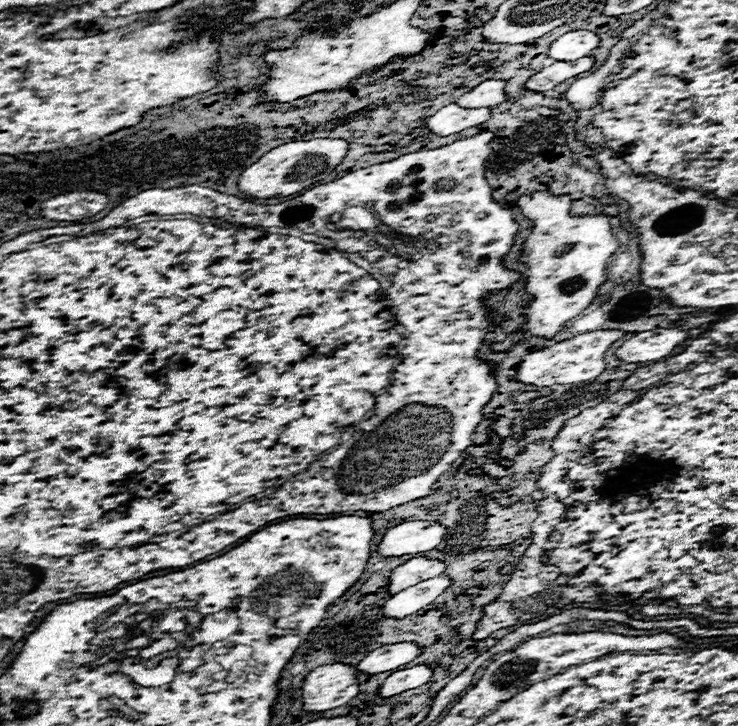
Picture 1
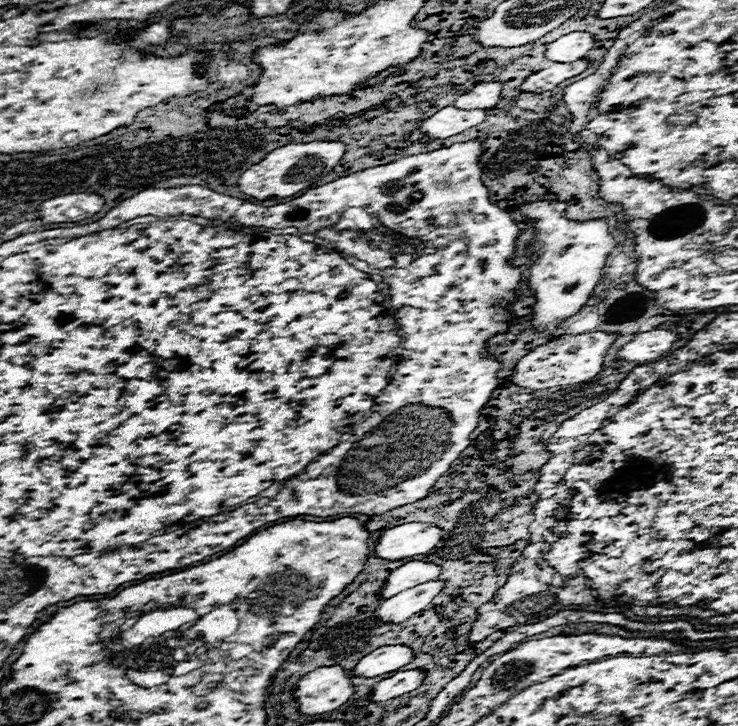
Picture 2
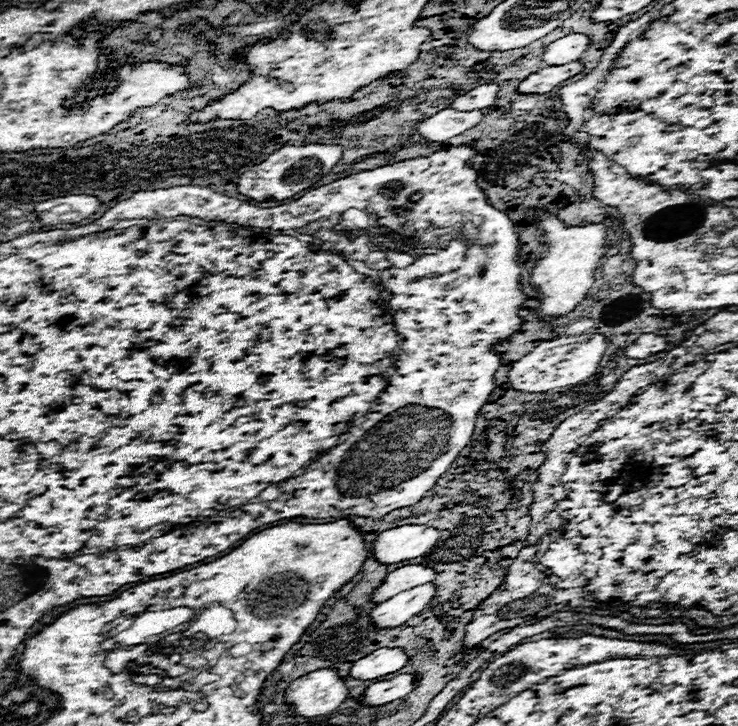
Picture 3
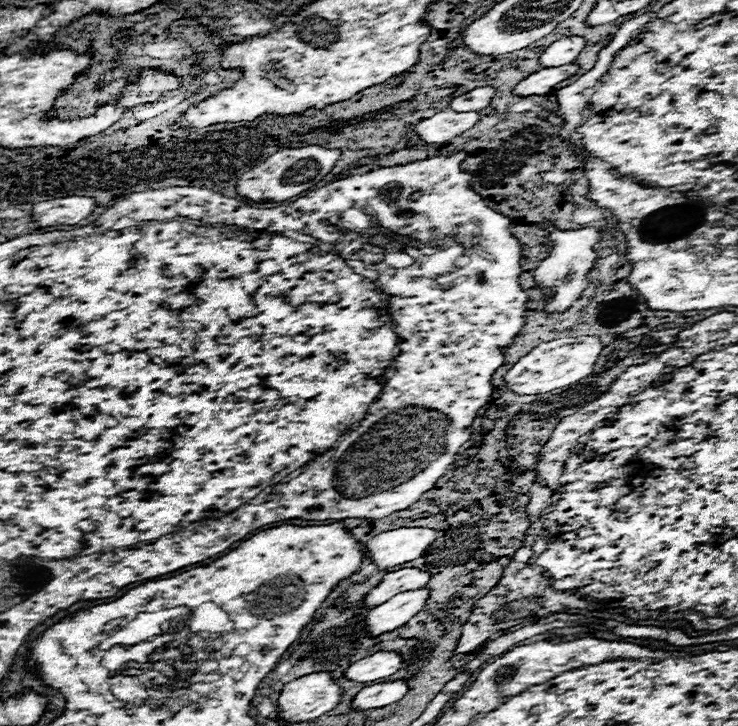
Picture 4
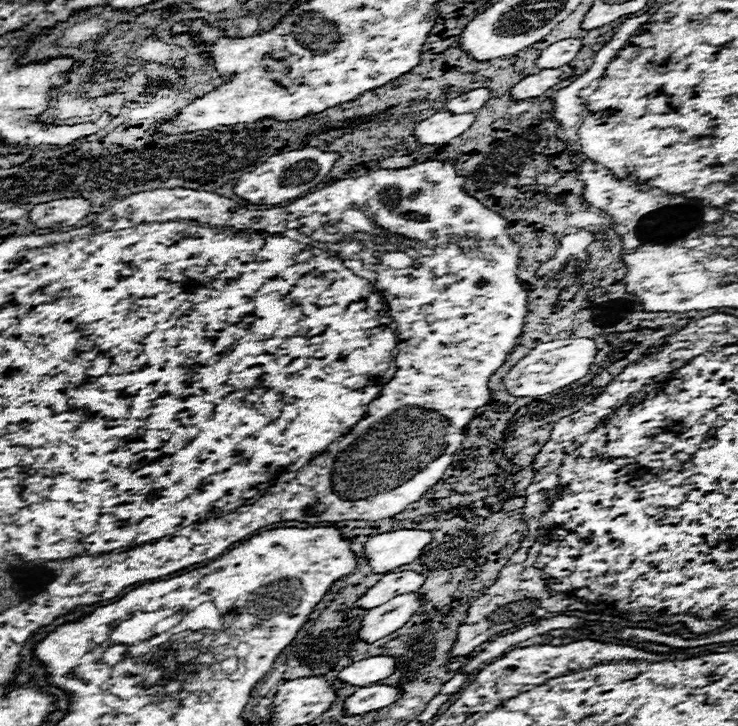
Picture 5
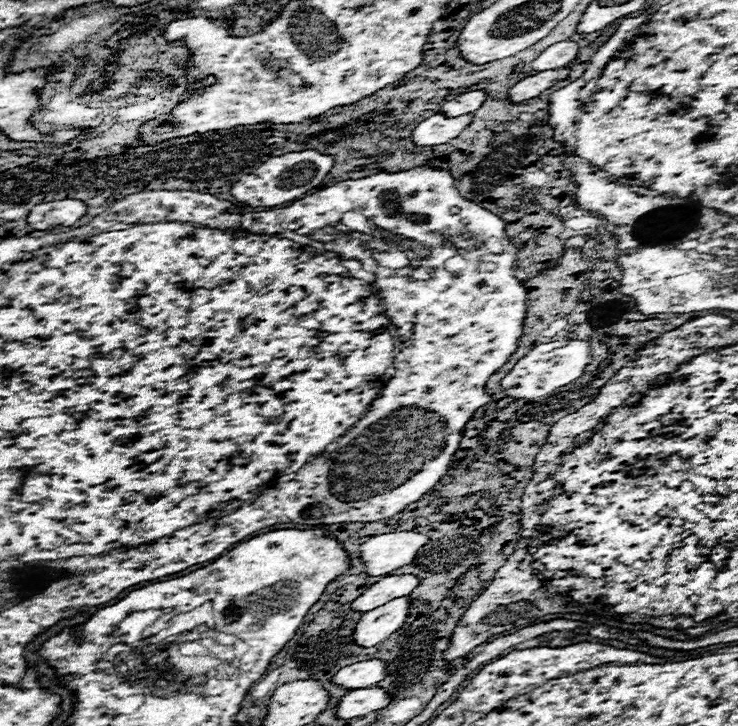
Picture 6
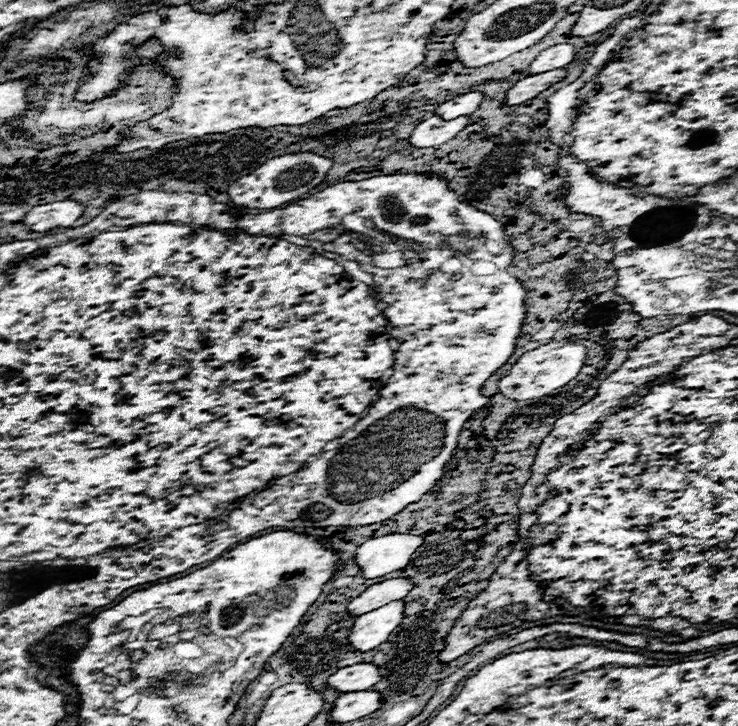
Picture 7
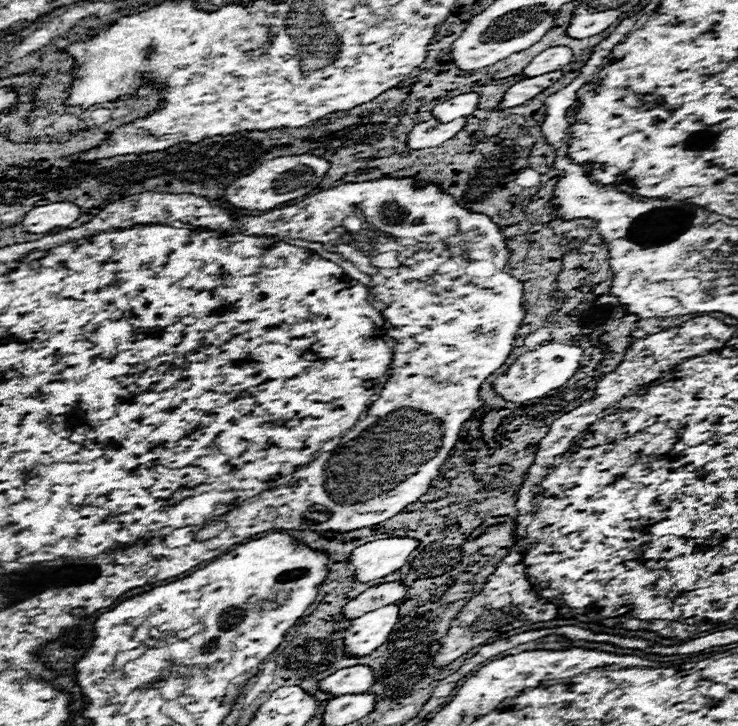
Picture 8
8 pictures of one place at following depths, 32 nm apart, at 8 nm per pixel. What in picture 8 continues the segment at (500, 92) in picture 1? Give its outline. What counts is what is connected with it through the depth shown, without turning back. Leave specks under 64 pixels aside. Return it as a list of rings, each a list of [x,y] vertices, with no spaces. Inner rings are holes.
[[[468,92],[468,94],[460,94],[454,96],[442,104],[436,104],[432,108],[432,116],[440,122],[448,122],[448,120],[456,120],[460,116],[470,116],[478,106],[478,94],[476,92]]]

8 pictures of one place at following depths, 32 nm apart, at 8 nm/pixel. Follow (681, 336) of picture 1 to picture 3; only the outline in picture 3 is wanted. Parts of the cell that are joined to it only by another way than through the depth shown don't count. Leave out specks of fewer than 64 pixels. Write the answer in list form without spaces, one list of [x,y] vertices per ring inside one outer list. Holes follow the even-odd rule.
[[[642,334],[630,348],[626,348],[628,358],[650,358],[668,350],[668,342],[656,334]]]

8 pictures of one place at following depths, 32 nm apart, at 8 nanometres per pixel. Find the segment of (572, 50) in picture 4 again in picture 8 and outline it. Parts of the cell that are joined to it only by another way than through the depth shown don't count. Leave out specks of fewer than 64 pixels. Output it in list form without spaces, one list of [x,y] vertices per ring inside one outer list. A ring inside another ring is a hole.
[[[554,46],[540,52],[532,62],[522,70],[522,76],[540,76],[544,72],[562,70],[566,64],[572,62],[572,52],[566,46]]]

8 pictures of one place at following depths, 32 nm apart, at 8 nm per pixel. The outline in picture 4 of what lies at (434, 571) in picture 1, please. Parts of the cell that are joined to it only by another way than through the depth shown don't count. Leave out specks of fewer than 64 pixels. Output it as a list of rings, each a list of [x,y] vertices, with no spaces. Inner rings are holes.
[[[402,568],[396,572],[388,572],[378,586],[374,586],[366,596],[364,604],[368,608],[374,608],[376,604],[384,604],[384,600],[390,600],[392,596],[408,590],[422,588],[430,580],[428,572],[420,572],[418,568]]]

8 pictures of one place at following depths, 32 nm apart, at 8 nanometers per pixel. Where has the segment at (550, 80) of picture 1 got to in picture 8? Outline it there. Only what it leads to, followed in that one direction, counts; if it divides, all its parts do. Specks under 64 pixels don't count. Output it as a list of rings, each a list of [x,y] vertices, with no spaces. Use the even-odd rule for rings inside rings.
[[[548,72],[536,78],[524,78],[520,82],[516,82],[514,86],[510,86],[504,96],[502,102],[496,106],[496,110],[504,110],[504,108],[514,108],[524,104],[526,100],[532,100],[536,94],[540,94],[542,90],[546,90],[550,84],[554,84],[556,80],[562,78],[562,72]]]

